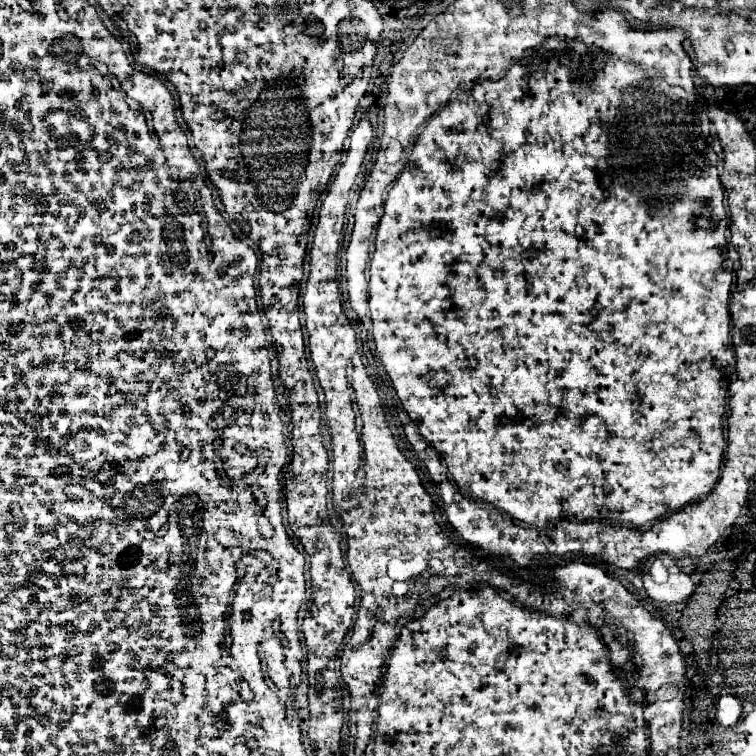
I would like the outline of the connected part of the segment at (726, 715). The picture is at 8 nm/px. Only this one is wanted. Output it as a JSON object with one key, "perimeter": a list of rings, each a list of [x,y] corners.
{"perimeter":[[[722,696],[716,702],[716,718],[724,726],[734,726],[740,720],[742,704],[734,696]]]}

